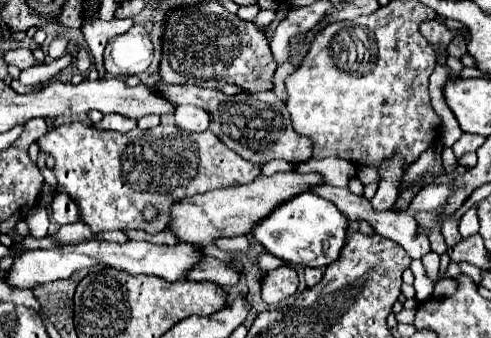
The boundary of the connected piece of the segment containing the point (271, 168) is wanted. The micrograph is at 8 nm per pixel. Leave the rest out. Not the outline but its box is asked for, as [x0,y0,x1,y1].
[261,160,293,176]

